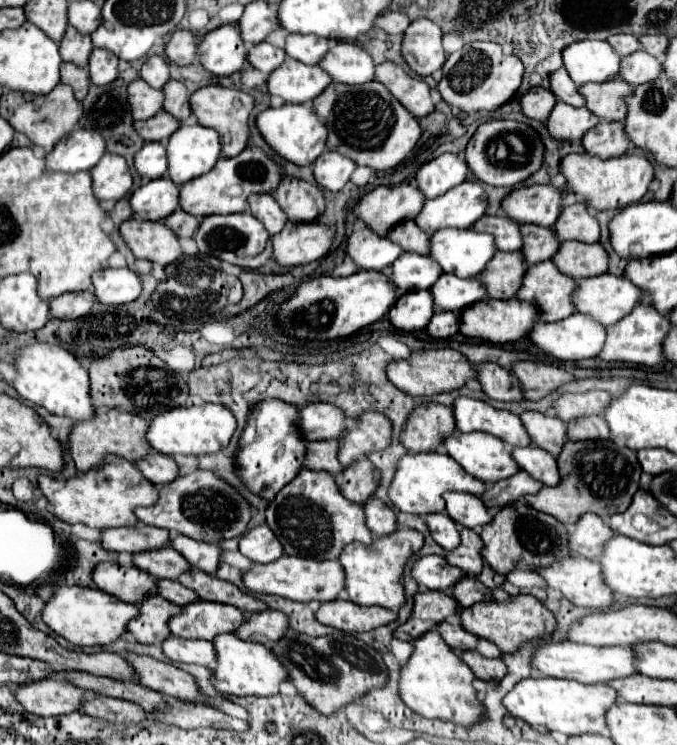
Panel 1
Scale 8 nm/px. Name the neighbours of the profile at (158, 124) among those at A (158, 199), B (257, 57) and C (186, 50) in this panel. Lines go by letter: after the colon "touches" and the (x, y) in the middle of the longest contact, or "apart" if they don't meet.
A: apart
B: apart
C: apart

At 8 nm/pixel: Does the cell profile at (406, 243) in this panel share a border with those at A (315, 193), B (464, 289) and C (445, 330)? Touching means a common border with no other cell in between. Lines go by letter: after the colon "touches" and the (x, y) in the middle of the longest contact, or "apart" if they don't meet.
A: apart
B: apart
C: apart

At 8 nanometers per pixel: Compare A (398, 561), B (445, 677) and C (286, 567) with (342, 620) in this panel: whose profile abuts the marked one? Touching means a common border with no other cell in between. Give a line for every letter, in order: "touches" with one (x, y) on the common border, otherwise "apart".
A: touches (373, 605)
B: apart
C: touches (329, 600)

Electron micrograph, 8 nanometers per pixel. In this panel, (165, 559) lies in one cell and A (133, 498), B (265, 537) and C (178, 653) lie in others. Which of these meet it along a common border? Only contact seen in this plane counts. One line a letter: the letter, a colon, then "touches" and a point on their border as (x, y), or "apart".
A: apart
B: apart
C: apart

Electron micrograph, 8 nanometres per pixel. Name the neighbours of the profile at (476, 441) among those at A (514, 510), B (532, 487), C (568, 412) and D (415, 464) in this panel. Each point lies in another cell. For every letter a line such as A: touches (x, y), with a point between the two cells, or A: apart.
A: apart
B: touches (505, 478)
C: apart
D: touches (463, 468)

